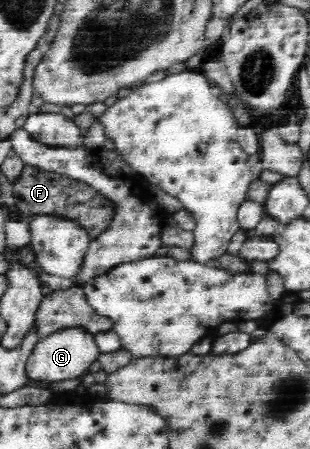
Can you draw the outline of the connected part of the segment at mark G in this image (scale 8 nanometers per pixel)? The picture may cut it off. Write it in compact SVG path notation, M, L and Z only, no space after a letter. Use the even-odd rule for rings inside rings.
M82 327L60 329L40 339L25 366L27 378L42 382L60 382L86 376L92 362L101 355L93 334Z

